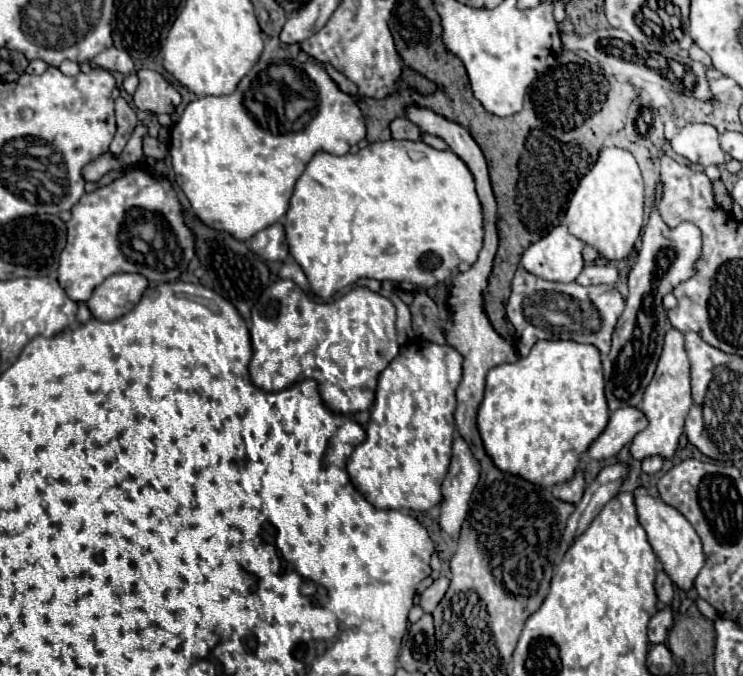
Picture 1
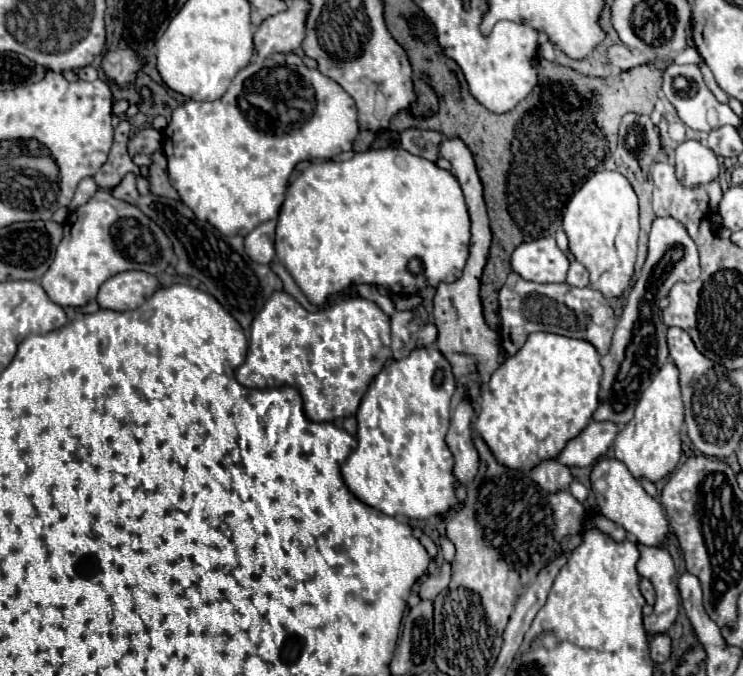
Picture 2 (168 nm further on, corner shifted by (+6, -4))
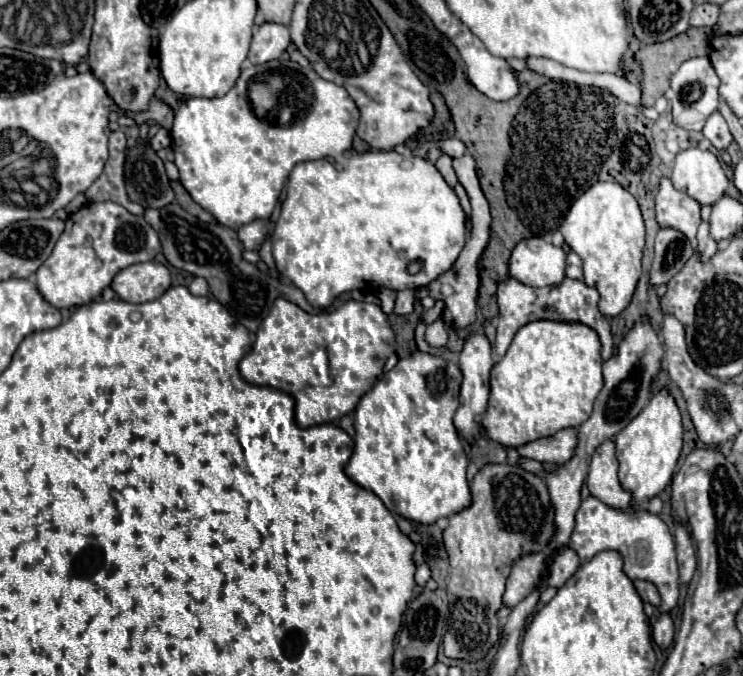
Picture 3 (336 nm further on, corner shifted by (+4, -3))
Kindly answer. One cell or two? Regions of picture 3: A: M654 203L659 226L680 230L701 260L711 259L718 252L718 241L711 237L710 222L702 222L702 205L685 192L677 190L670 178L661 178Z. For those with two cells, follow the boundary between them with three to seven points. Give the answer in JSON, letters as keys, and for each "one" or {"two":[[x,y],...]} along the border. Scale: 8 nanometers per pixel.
{"A":{"two":[[702,222],[698,226],[695,235],[697,240],[696,249]]}}

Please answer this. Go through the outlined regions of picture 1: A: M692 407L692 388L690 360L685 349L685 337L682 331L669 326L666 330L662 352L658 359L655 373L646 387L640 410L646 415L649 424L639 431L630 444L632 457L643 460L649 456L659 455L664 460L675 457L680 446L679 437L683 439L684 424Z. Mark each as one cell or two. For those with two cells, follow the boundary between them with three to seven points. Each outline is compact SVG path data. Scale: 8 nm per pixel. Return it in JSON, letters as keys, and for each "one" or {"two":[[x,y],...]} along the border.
{"A":"one"}

